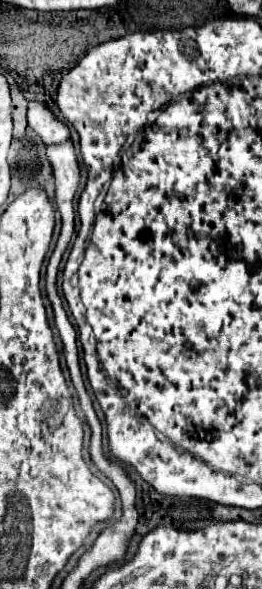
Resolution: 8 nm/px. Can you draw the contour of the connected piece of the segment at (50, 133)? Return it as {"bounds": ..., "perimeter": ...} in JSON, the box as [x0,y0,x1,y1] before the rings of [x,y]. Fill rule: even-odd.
{"bounds":[28,101,70,145],"perimeter":[[[38,101],[28,103],[28,125],[42,137],[46,145],[56,145],[70,137],[66,123],[58,121],[54,113],[44,103]]]}

